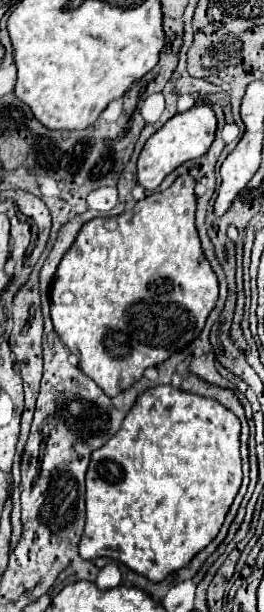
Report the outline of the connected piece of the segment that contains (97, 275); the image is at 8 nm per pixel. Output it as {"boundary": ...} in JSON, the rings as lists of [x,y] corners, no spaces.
{"boundary":[[[178,176],[174,180],[174,184],[170,188],[166,188],[164,192],[156,192],[146,196],[144,200],[136,202],[136,212],[130,216],[130,220],[126,220],[124,224],[118,224],[118,218],[94,218],[90,222],[86,222],[82,226],[82,230],[78,232],[78,238],[74,240],[72,248],[66,252],[66,256],[62,258],[58,270],[56,270],[56,278],[52,284],[52,292],[50,292],[50,312],[52,312],[52,324],[56,334],[60,336],[60,340],[66,344],[66,348],[78,356],[78,366],[80,370],[90,376],[108,396],[118,396],[120,392],[128,390],[136,380],[142,378],[144,370],[150,366],[158,366],[164,360],[168,360],[172,354],[188,348],[202,332],[208,314],[214,310],[216,300],[218,300],[218,278],[214,274],[214,270],[210,268],[210,262],[204,256],[204,250],[200,246],[200,238],[198,238],[198,230],[194,224],[194,212],[196,212],[196,194],[194,194],[194,186],[196,180],[192,176]]]}

